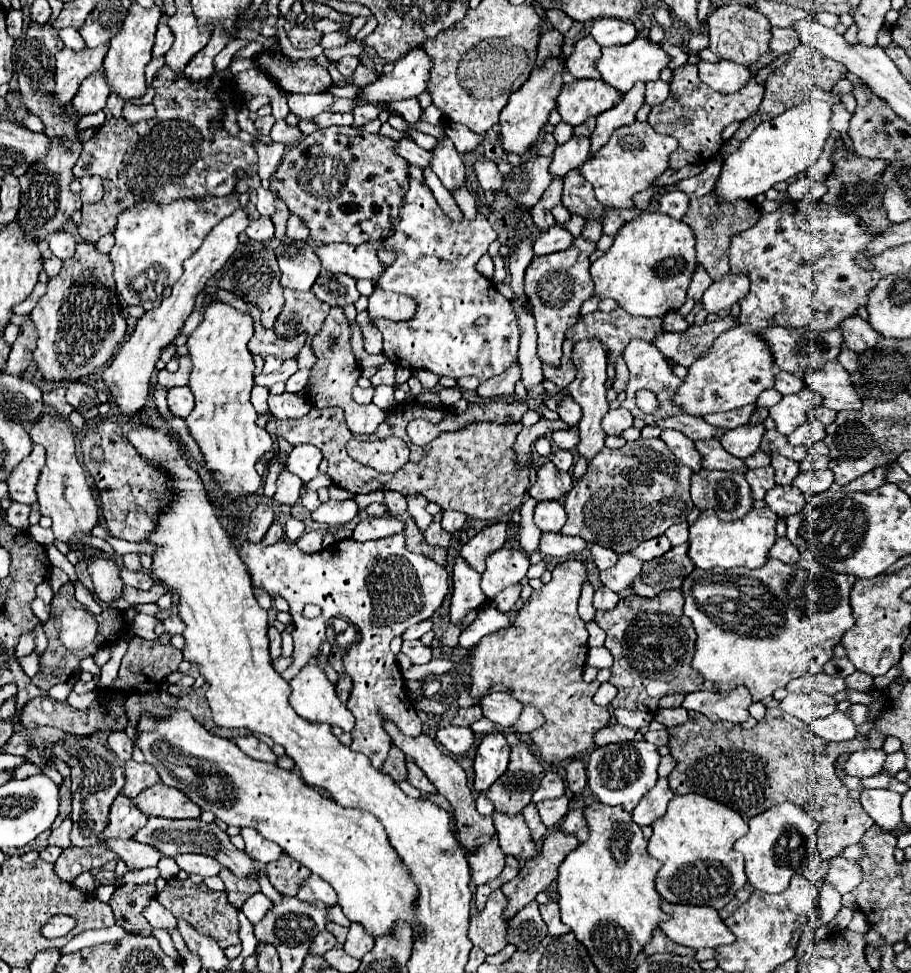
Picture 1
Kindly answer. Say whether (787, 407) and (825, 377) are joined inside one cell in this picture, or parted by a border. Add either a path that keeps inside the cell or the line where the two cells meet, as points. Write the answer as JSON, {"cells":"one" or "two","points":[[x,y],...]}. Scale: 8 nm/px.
{"cells":"two","points":[[804,386],[807,386],[809,389],[811,389],[811,391],[815,391],[815,393],[819,393],[819,395],[822,397],[822,404]]}

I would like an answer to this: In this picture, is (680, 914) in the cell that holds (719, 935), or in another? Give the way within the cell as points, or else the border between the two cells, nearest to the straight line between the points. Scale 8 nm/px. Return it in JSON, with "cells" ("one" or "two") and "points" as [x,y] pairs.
{"cells":"one","points":[[701,926]]}

